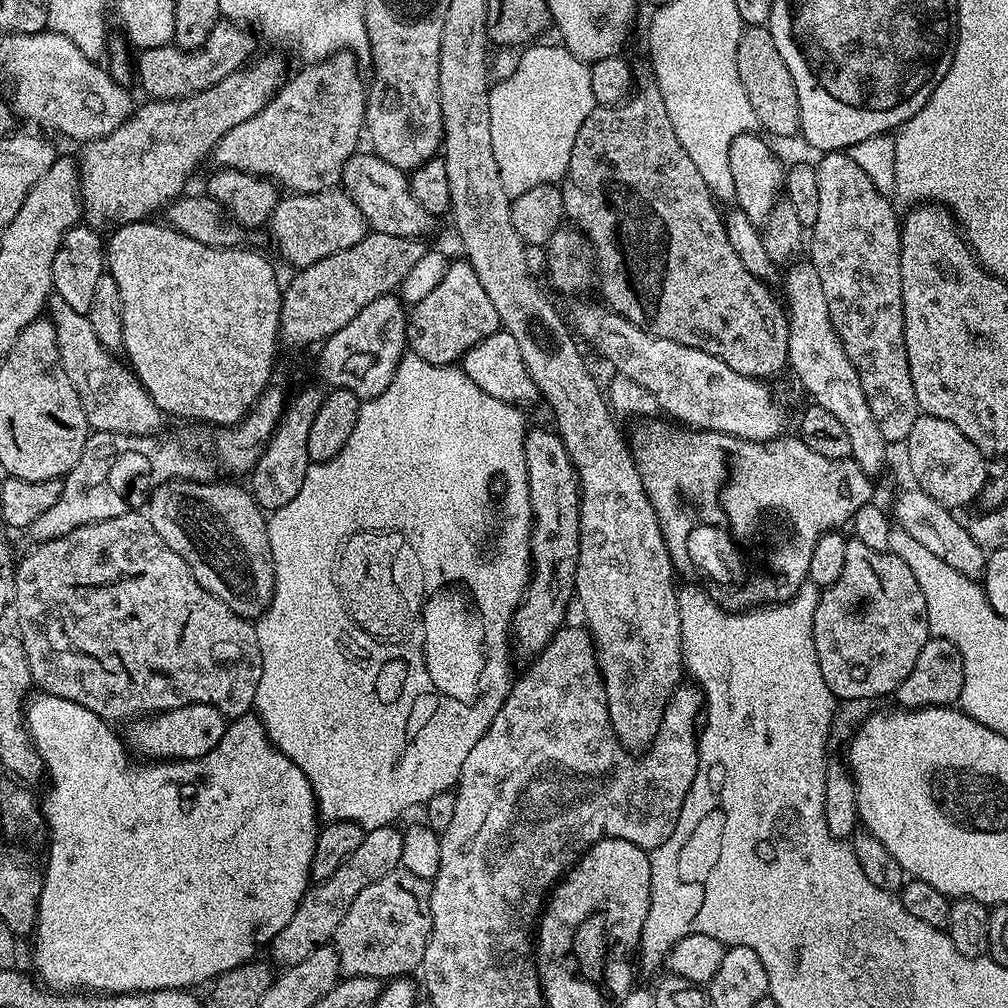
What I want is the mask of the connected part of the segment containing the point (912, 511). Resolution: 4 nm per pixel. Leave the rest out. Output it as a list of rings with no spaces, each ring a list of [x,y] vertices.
[[[917,488],[900,493],[894,502],[894,510],[892,509],[893,521],[901,531],[917,539],[926,550],[932,551],[933,555],[937,555],[942,562],[946,562],[964,577],[979,579],[987,560],[986,550],[974,542],[965,523],[958,521],[955,516],[957,515],[951,509]]]

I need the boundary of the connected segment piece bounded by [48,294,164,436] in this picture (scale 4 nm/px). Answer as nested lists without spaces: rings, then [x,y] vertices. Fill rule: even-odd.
[[[60,296],[49,297],[48,316],[58,338],[59,360],[82,403],[89,427],[93,431],[124,433],[127,436],[148,436],[157,433],[164,419],[163,413],[137,382],[131,369],[114,360],[95,337],[87,313],[70,308]]]

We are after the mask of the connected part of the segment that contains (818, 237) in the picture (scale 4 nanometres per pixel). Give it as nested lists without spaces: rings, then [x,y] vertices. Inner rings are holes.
[[[847,151],[826,152],[819,157],[820,164],[815,165],[818,174],[818,222],[810,229],[810,259],[813,266],[818,270],[818,278],[822,278],[822,290],[826,293],[826,306],[830,306],[830,322],[834,324],[834,330],[840,335],[842,346],[850,358],[850,362],[860,372],[860,381],[864,387],[864,393],[868,399],[870,410],[874,414],[874,422],[878,422],[878,430],[885,442],[892,440],[907,441],[910,429],[914,426],[916,419],[921,416],[918,398],[914,398],[914,382],[910,382],[910,362],[906,358],[906,342],[904,341],[904,311],[902,310],[902,266],[900,265],[900,225],[898,212],[892,209],[893,201],[887,196],[880,194],[865,173],[848,156]]]

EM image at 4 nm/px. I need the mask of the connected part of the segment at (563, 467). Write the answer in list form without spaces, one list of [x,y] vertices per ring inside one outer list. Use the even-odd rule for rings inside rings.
[[[529,427],[524,437],[526,478],[532,507],[532,571],[528,578],[528,588],[512,616],[510,636],[515,651],[517,648],[518,651],[525,652],[528,658],[539,654],[552,640],[552,635],[559,628],[565,627],[566,620],[563,620],[563,616],[568,612],[568,603],[571,605],[574,600],[580,549],[580,479],[566,446],[560,440],[560,433],[548,428]]]

